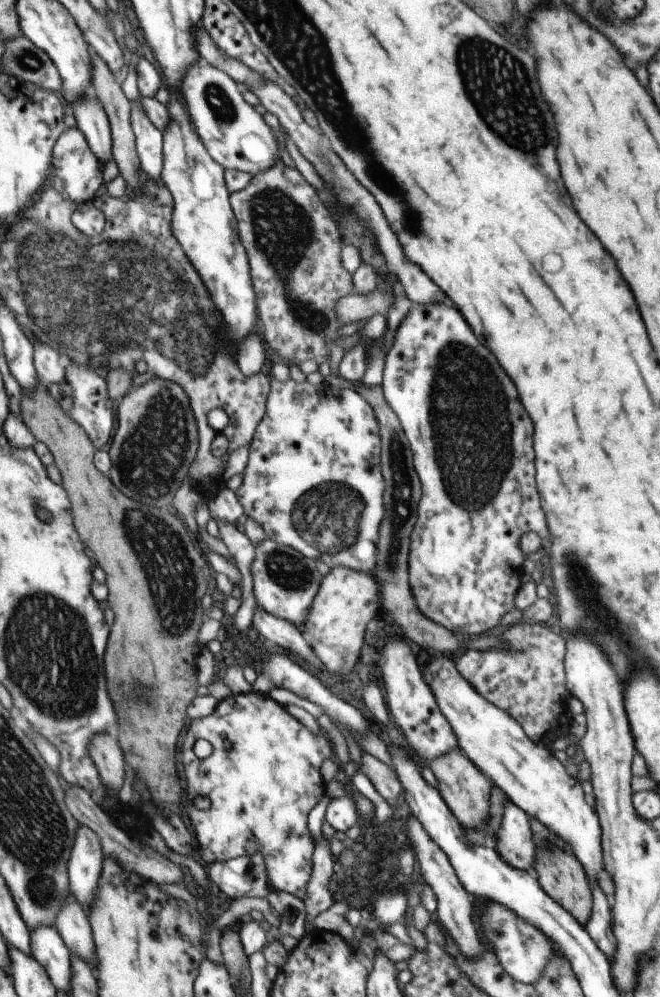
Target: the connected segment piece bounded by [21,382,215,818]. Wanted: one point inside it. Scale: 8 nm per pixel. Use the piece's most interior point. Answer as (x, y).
(157, 576)

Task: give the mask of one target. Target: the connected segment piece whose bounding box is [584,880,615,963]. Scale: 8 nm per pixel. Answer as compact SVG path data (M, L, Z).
M587 880L592 893L592 913L589 922L585 922L585 932L595 942L595 946L603 952L603 956L611 963L615 952L615 939L611 932L610 899L603 894L597 880Z

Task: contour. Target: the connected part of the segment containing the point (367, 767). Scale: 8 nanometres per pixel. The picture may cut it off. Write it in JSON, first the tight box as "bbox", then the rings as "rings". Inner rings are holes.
{"bbox":[359,752,402,808],"rings":[[[364,752],[361,754],[359,762],[359,770],[367,777],[367,780],[376,790],[377,794],[393,808],[402,790],[393,769],[390,769],[387,765],[379,761],[379,759]]]}

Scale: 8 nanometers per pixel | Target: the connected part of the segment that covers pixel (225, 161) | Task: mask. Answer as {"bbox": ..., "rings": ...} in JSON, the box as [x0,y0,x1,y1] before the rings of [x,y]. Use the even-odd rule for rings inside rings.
{"bbox":[182,59,281,176],"rings":[[[204,59],[199,60],[199,64],[187,70],[182,93],[197,134],[200,134],[209,154],[221,166],[249,172],[253,176],[277,166],[281,158],[279,138],[275,130],[265,122],[263,114],[259,114],[243,98],[243,89],[232,76]]]}

